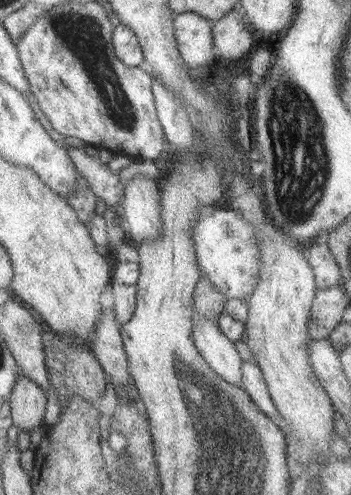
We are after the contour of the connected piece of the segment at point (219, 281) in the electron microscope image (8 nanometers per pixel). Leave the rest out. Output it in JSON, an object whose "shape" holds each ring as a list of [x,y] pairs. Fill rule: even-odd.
{"shape":[[[205,209],[192,225],[192,242],[200,271],[228,299],[248,300],[258,285],[260,238],[254,226],[248,224],[238,211]]]}

